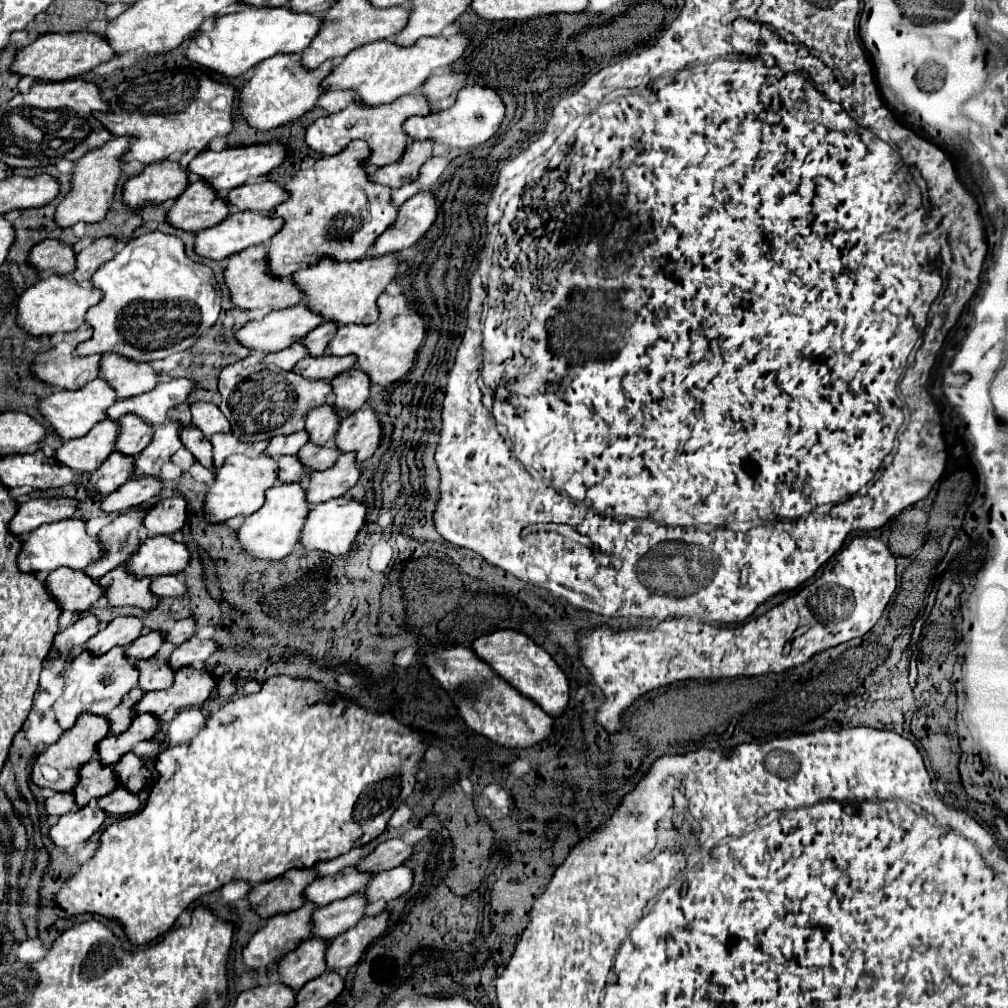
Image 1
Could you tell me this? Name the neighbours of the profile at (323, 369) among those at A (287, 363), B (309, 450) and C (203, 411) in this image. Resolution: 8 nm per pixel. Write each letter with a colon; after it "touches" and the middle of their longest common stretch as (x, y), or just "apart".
A: touches (299, 361)
B: apart
C: apart

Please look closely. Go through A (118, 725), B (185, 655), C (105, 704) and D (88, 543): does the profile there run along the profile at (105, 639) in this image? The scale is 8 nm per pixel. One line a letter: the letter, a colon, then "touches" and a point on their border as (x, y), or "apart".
A: apart
B: apart
C: touches (102, 654)
D: apart

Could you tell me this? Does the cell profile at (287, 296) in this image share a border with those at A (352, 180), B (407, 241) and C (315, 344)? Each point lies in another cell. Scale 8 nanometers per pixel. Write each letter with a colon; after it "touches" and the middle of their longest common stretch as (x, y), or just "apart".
A: touches (267, 267)
B: apart
C: apart

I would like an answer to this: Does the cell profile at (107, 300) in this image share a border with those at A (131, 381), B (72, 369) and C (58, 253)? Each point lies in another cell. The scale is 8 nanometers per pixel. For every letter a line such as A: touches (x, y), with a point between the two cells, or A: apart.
A: touches (126, 357)
B: touches (85, 340)
C: apart

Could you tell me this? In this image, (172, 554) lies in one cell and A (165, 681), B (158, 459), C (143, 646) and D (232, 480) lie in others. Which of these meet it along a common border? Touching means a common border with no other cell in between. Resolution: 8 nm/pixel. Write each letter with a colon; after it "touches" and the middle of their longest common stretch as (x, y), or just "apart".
A: apart
B: apart
C: apart
D: apart

